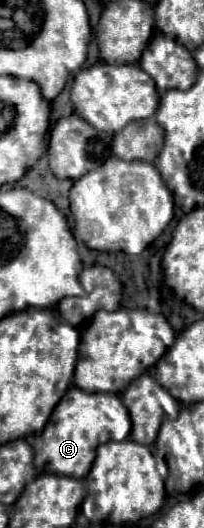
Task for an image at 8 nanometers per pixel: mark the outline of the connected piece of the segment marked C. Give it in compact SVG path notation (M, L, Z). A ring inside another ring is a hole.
M69 387L53 409L43 433L30 435L26 440L33 447L34 465L38 471L83 479L91 469L91 461L95 461L95 449L103 441L127 439L129 431L129 413L117 395L87 393L79 387Z

